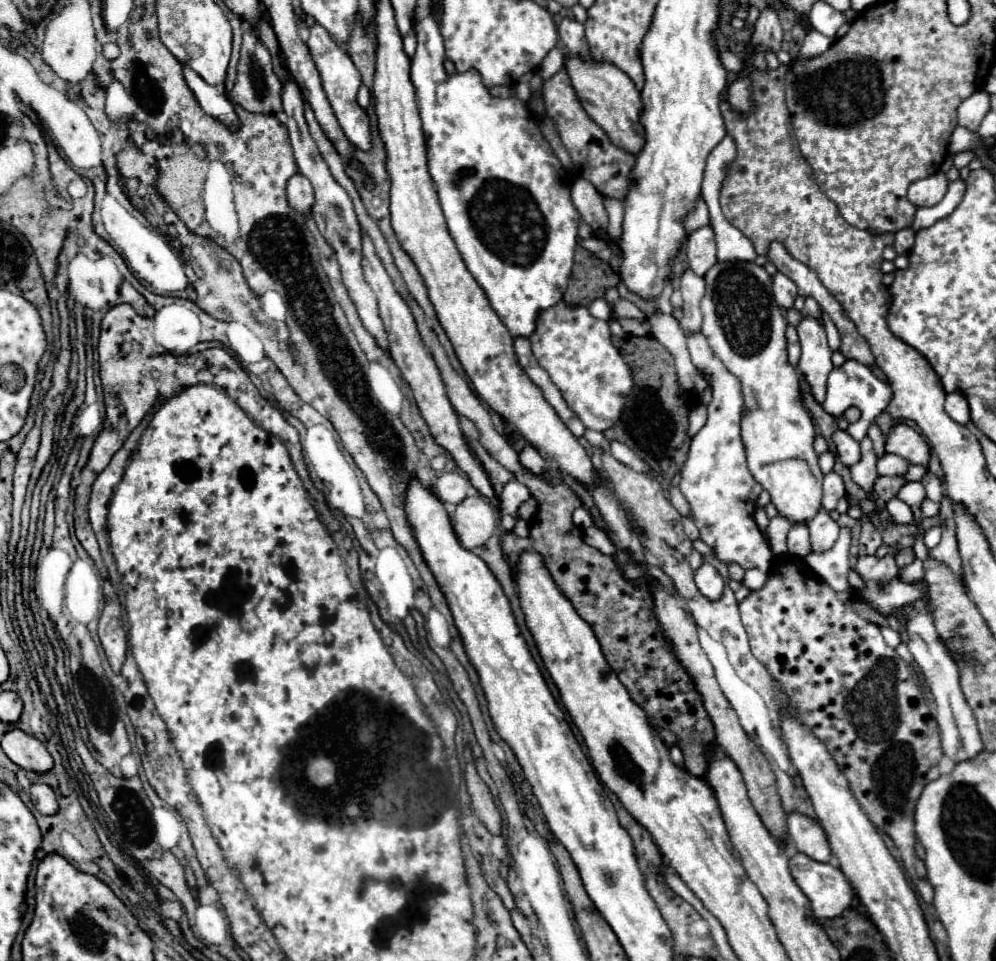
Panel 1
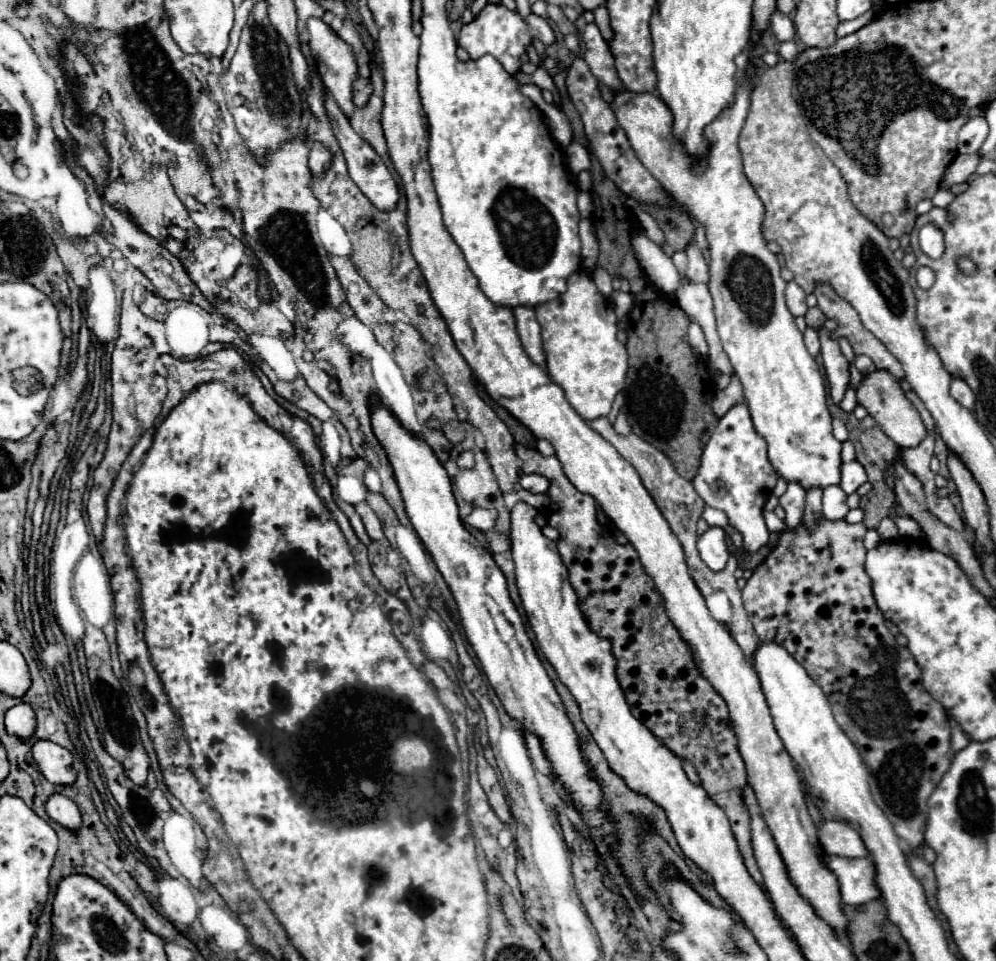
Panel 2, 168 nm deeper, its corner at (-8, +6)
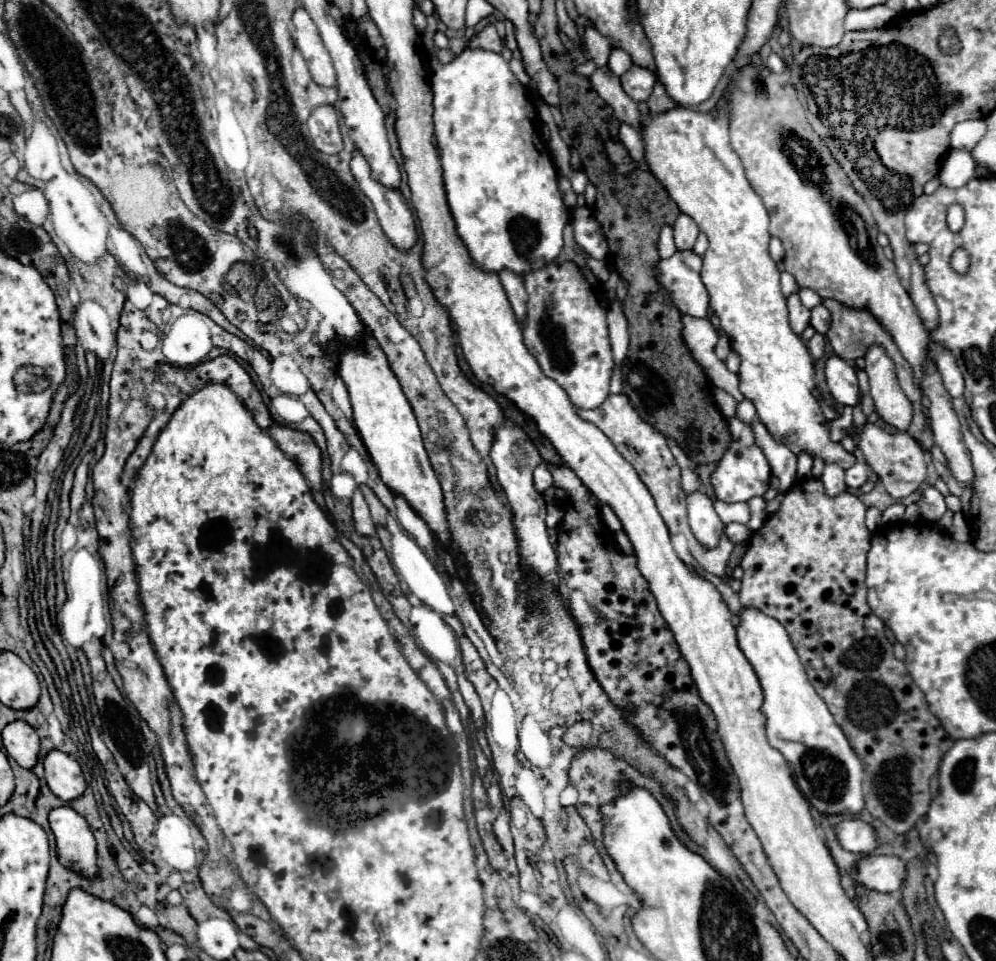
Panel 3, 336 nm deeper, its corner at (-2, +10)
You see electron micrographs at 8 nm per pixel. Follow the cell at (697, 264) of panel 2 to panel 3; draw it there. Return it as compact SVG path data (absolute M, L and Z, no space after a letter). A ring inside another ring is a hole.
M681 213L677 217L673 229L675 229L675 245L677 245L677 249L681 249L681 251L683 249L693 249L693 243L695 243L697 233L699 233L697 223L689 215Z

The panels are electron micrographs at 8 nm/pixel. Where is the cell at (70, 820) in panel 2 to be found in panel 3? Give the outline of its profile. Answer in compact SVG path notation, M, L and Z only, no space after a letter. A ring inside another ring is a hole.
M65 805L49 813L49 825L55 835L59 863L85 879L95 879L99 875L97 843L89 823Z

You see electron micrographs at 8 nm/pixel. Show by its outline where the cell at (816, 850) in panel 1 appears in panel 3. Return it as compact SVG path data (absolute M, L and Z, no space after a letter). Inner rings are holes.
M845 819L837 825L835 829L839 843L843 849L853 851L853 853L873 853L875 847L879 845L879 837L873 825L861 821L861 819Z

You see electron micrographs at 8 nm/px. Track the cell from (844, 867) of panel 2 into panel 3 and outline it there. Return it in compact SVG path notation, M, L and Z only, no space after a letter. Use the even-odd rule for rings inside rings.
M865 855L857 863L857 881L867 889L881 893L899 891L907 879L907 867L901 857L893 855Z

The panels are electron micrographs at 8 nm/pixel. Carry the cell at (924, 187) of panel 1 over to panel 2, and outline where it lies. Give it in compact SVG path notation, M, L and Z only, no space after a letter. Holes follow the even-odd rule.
M957 155L957 159L945 169L945 175L941 179L941 189L949 189L951 185L963 183L969 175L975 173L975 167L979 163L979 155Z

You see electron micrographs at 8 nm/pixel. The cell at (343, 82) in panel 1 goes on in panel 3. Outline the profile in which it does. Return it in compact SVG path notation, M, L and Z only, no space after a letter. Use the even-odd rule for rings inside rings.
M301 7L293 13L293 41L295 41L297 51L307 61L313 81L323 87L335 87L337 77L331 63L331 55L323 47L323 41L319 37L315 23L307 15L307 11Z

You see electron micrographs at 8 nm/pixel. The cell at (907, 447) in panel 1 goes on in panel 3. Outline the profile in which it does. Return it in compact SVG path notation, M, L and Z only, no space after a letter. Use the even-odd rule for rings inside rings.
M875 345L865 355L865 371L869 375L869 393L875 401L875 411L883 421L893 425L897 431L907 431L913 415L913 407L899 387L895 375L895 363L883 351L883 347Z

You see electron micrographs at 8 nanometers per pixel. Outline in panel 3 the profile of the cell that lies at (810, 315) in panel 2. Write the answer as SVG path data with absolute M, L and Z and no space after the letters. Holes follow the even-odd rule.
M817 305L811 311L811 327L815 327L815 331L819 331L819 333L825 335L829 323L831 323L831 313L823 305Z

